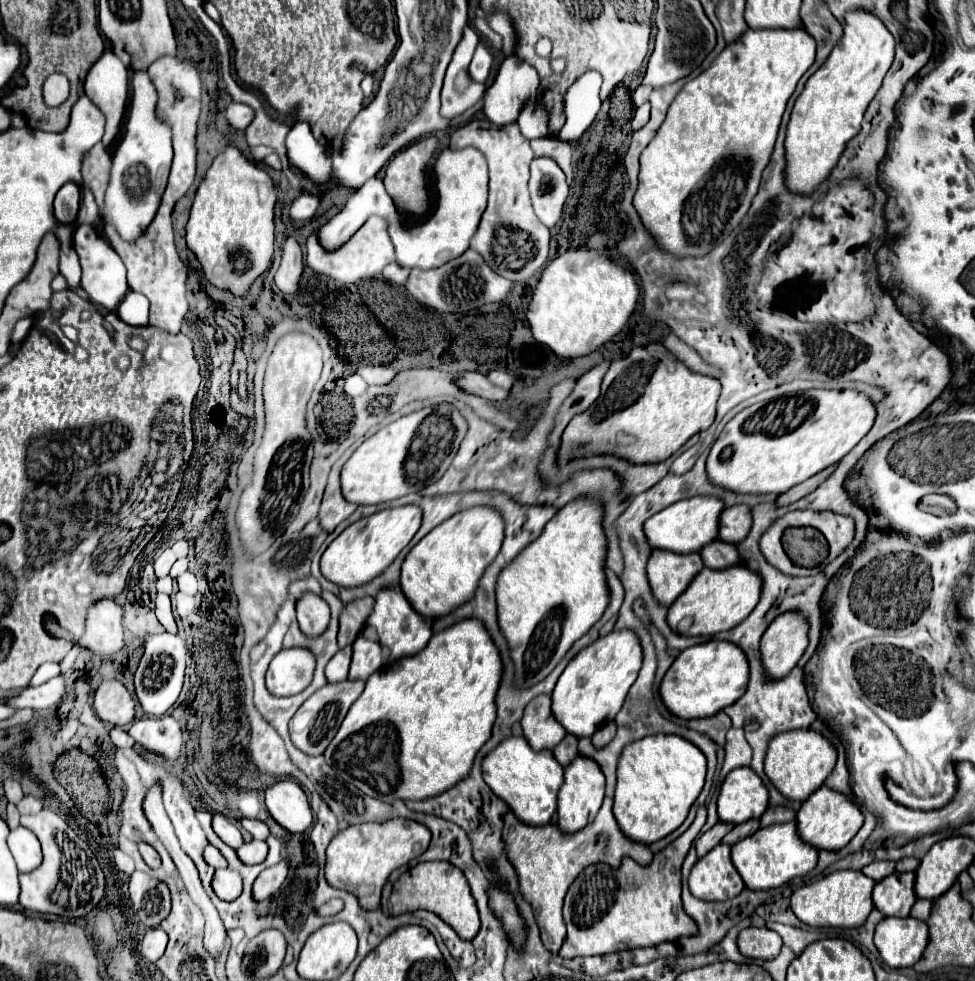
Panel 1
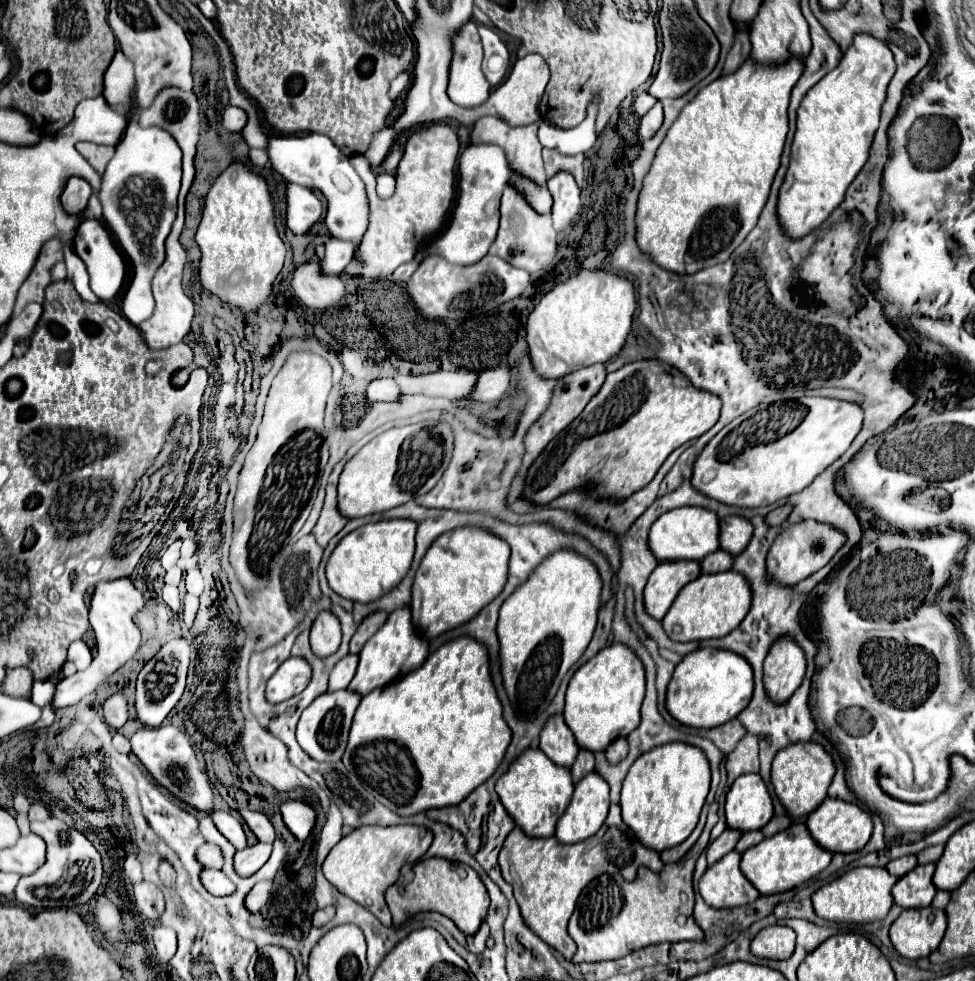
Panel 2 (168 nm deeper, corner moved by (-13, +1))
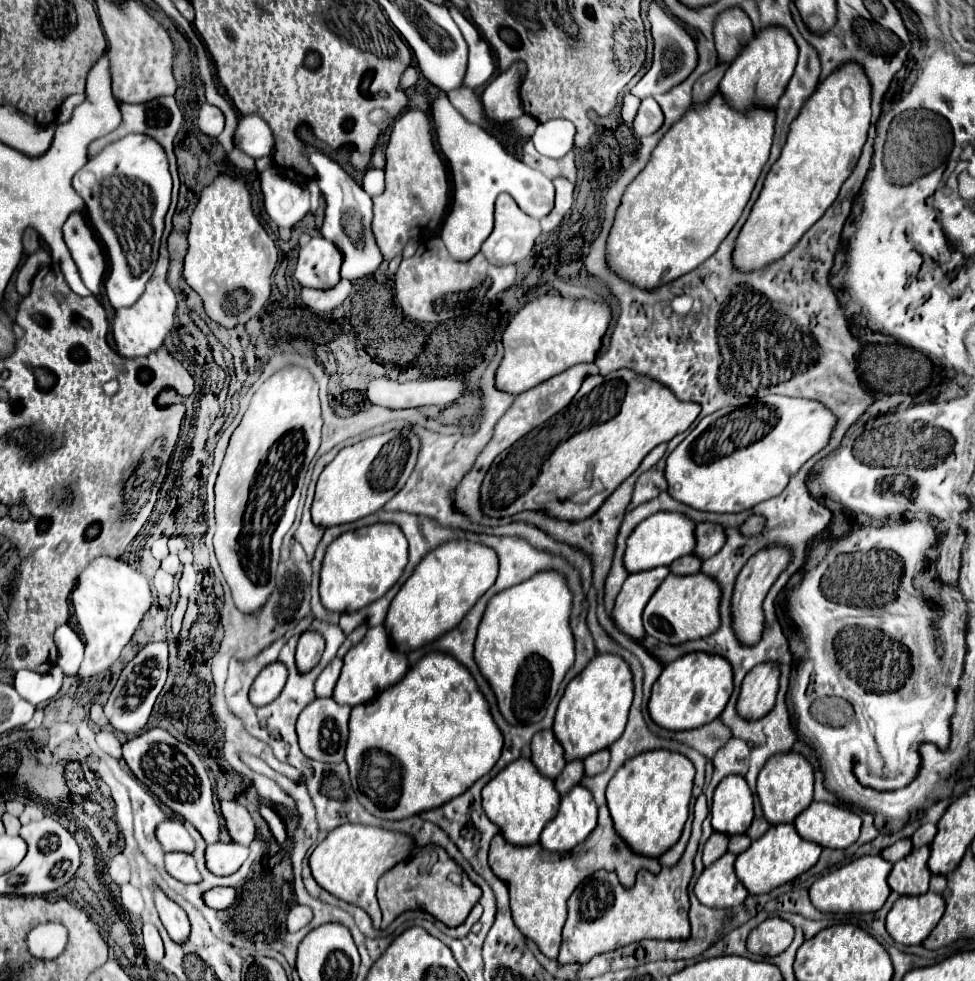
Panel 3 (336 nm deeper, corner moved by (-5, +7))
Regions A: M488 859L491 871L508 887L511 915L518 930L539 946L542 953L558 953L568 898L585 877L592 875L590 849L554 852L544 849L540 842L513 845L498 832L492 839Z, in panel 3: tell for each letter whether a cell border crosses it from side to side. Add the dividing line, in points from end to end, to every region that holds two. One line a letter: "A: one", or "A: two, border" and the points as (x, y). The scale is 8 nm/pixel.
A: one

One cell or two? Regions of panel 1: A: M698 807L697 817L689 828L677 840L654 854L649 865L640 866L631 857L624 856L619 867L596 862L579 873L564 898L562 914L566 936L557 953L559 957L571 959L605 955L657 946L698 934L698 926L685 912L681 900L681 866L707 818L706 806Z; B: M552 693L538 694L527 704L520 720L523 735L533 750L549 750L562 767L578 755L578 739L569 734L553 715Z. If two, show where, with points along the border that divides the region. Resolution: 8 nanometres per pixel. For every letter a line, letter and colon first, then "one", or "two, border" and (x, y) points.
A: one
B: two, border (567, 732), (560, 741), (553, 750)

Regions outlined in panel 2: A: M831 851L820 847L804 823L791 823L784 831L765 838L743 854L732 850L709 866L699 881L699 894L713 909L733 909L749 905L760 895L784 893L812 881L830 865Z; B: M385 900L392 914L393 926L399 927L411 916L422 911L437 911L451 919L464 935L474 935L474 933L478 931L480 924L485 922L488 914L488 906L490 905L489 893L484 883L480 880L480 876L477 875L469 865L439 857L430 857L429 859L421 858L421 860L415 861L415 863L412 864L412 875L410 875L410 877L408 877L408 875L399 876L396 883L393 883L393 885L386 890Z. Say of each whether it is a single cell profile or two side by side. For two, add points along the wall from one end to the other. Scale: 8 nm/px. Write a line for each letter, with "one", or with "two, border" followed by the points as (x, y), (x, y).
A: two, border (741, 854), (739, 863), (741, 872), (761, 894)
B: one

